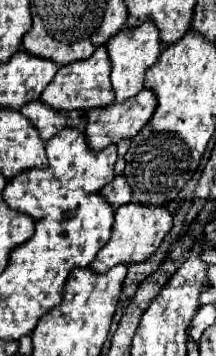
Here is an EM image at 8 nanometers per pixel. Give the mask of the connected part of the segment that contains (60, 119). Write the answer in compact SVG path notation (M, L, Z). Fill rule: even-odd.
M40 99L26 103L20 109L20 113L36 125L44 141L48 141L52 135L56 135L64 127L78 127L80 131L84 131L84 125L86 125L82 111L54 111Z

